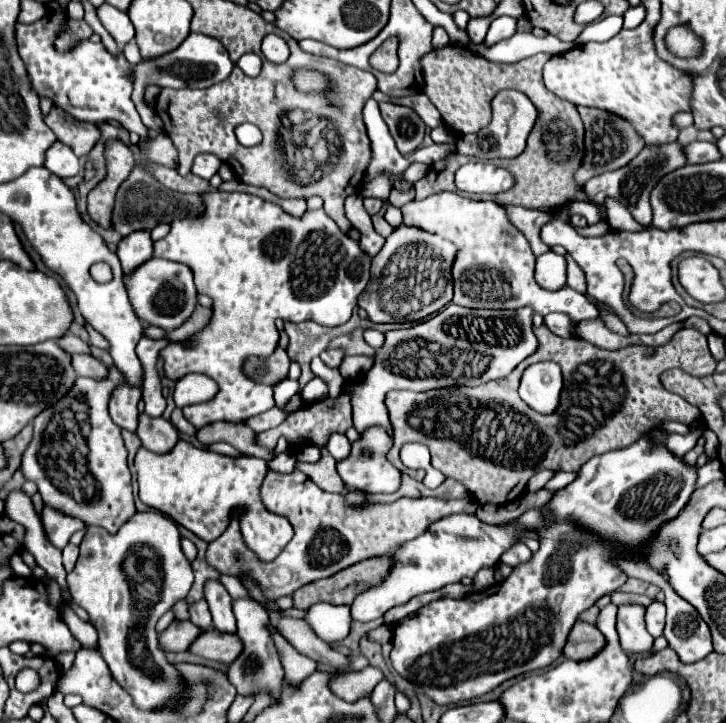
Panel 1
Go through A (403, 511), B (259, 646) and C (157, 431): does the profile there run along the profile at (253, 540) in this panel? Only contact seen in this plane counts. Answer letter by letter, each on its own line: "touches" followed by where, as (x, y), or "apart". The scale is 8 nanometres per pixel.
A: touches (272, 513)
B: apart
C: touches (161, 453)

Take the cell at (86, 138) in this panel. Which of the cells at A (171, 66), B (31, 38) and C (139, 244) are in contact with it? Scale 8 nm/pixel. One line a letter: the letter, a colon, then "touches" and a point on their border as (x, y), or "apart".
A: apart
B: touches (73, 117)
C: apart

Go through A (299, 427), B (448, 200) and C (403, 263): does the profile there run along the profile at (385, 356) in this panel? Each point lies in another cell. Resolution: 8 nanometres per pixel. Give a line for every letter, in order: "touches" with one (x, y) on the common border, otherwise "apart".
A: touches (350, 405)
B: touches (493, 308)
C: touches (443, 307)

